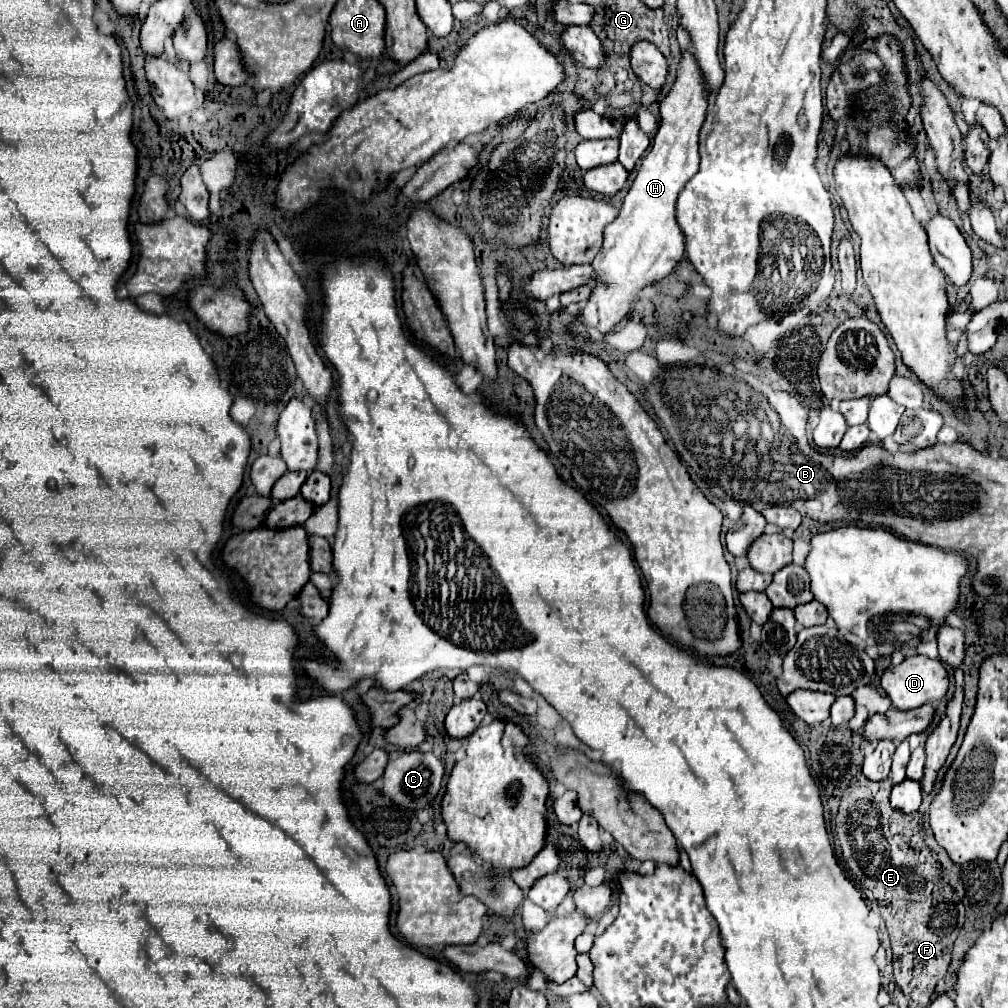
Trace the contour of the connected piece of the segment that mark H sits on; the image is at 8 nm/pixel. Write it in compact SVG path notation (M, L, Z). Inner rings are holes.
M686 50L686 52L682 52L676 82L674 82L672 90L668 92L668 96L660 102L662 120L660 120L660 128L654 138L654 146L648 152L648 156L642 160L642 166L636 172L636 178L624 198L624 206L622 206L618 218L606 226L602 250L598 252L598 256L592 262L594 270L598 272L598 286L594 286L592 298L584 306L582 316L570 326L572 336L590 338L588 332L594 332L594 330L602 332L602 334L610 332L624 316L630 314L638 292L642 288L646 288L648 284L654 284L656 280L662 280L666 274L670 274L672 268L676 266L676 262L684 256L684 234L682 234L678 220L676 220L676 200L678 200L678 194L684 188L684 184L698 172L698 164L700 164L698 132L702 128L708 102L710 102L710 92L704 84L704 74L702 74L694 54L690 50Z

